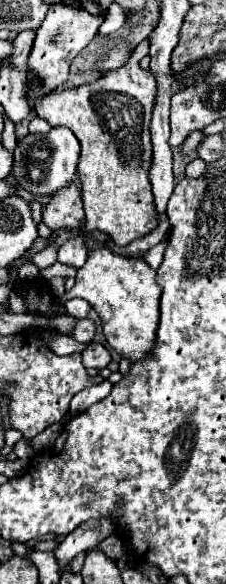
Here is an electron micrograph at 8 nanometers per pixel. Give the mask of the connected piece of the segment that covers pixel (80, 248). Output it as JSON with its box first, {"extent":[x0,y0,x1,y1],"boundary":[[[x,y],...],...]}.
{"extent":[59,238,87,268],"boundary":[[[77,238],[77,240],[69,240],[67,246],[63,246],[59,250],[59,262],[71,266],[71,268],[81,268],[87,260],[87,240]]]}

